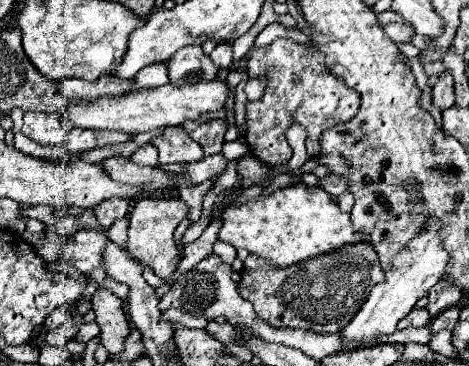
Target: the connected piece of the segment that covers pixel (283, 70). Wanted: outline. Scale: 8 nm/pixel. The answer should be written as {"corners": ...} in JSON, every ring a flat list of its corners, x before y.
{"corners":[[276,39,266,47,252,47,248,55,248,75,264,75,268,87,260,101,248,103,246,141,250,151,264,165,280,165,292,157,292,147,286,141,286,129,292,123,308,131,308,157,318,157,318,139,322,131,352,119,360,107,358,91,348,89,342,79,326,69,324,55,316,47,306,47,292,39]]}

